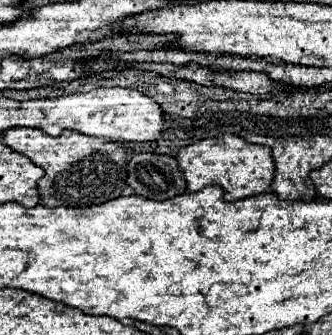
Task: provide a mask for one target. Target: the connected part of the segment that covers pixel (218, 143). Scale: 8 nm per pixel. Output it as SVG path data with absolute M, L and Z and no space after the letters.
M239 136L205 138L201 142L185 146L177 154L177 162L185 174L189 192L199 192L209 184L217 184L225 190L227 200L241 200L259 192L267 192L275 174L271 150L265 146L249 144Z

